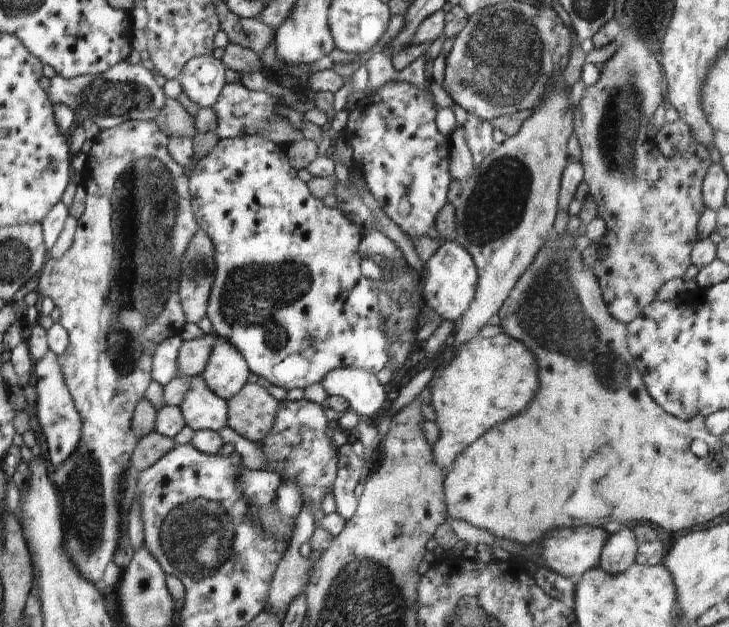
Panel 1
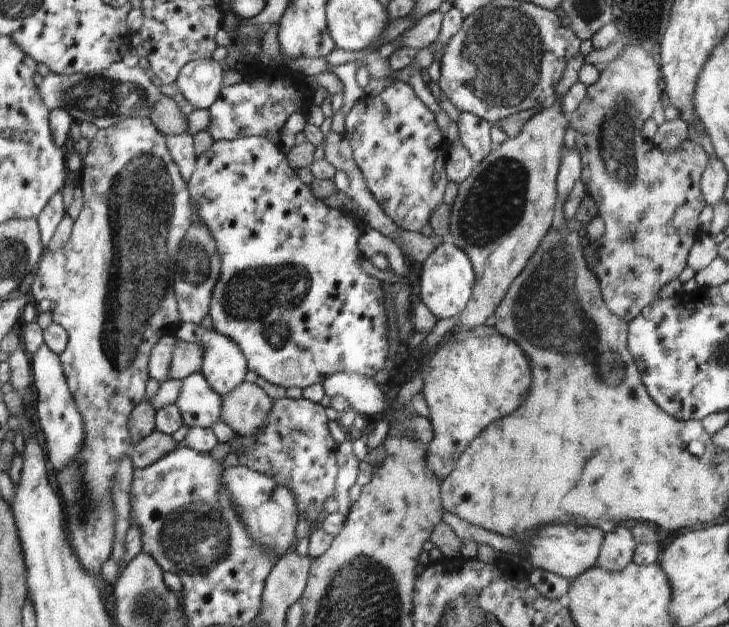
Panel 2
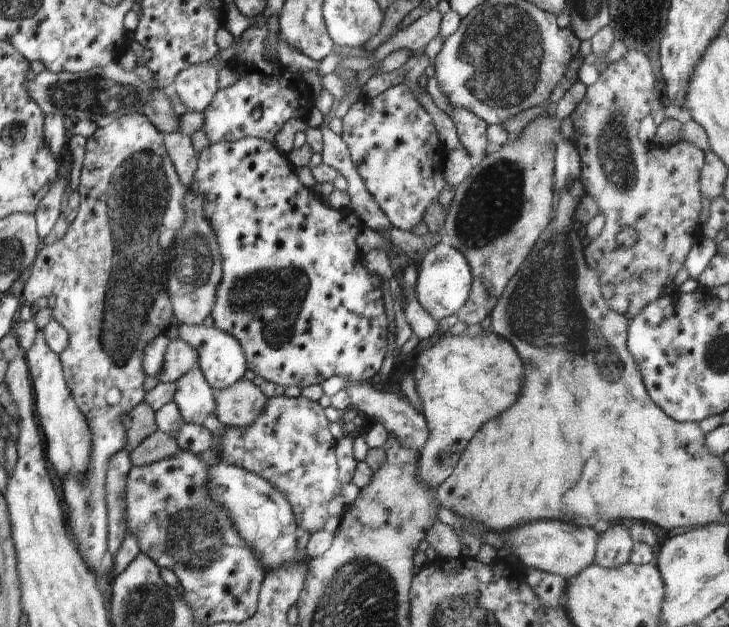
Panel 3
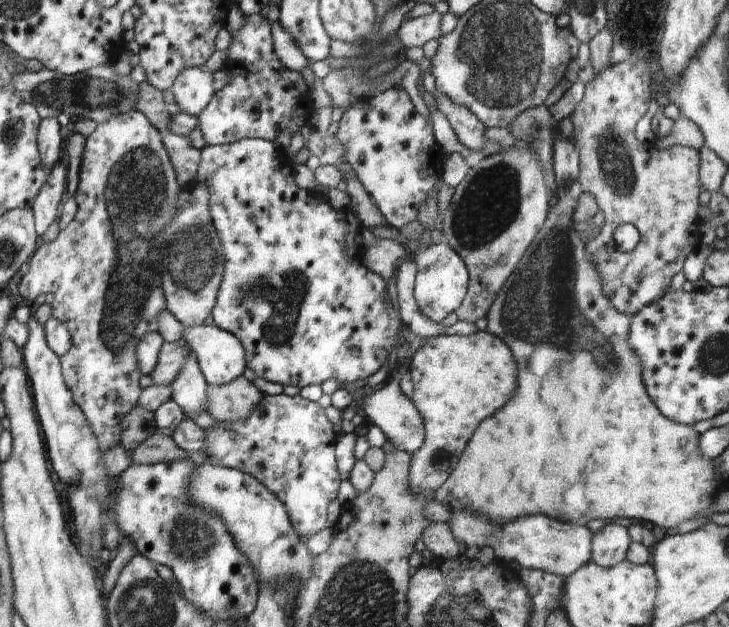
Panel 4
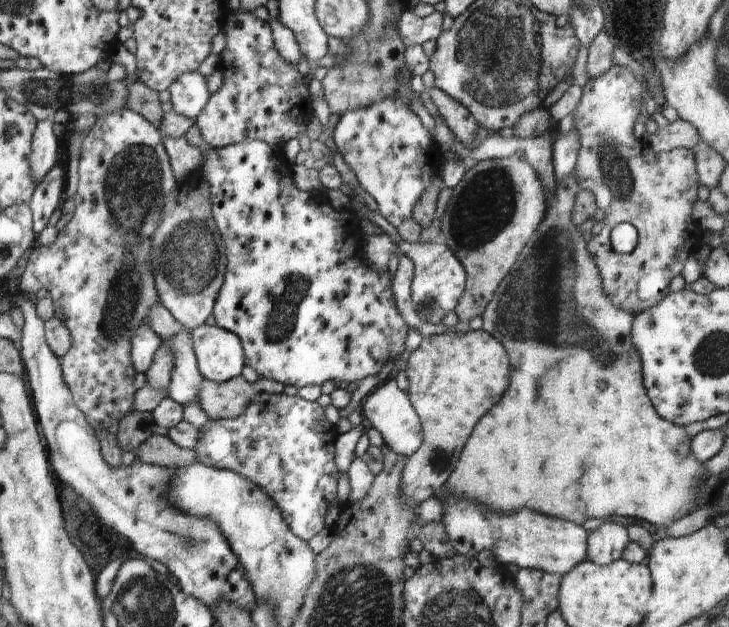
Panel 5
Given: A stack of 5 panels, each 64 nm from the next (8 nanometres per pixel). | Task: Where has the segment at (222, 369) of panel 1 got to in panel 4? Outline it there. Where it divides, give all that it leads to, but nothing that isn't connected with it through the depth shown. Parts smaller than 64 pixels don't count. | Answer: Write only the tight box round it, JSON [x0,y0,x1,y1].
[183,325,247,385]

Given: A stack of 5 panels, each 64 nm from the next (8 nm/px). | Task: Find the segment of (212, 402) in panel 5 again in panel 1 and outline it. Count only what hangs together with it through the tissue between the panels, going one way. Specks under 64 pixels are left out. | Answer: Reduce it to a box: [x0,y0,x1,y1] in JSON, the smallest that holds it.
[228,383,279,443]

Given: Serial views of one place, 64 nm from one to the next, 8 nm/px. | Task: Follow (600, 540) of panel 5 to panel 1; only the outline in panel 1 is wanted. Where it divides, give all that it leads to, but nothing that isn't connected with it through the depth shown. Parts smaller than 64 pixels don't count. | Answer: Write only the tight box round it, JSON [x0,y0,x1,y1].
[600,527,638,575]

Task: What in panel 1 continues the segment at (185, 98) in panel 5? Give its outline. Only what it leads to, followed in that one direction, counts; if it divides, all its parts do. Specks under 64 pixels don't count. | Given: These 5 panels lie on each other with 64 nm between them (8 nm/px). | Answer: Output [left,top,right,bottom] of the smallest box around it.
[179,55,227,107]

